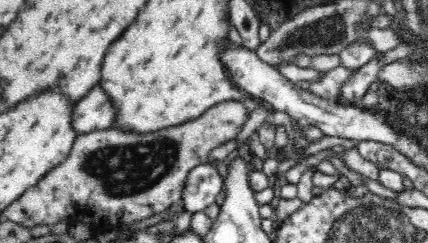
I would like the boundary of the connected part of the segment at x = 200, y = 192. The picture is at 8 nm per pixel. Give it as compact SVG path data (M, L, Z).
M209 162L195 166L188 172L185 189L182 192L184 210L190 213L202 212L215 204L224 189L224 180L215 164Z

